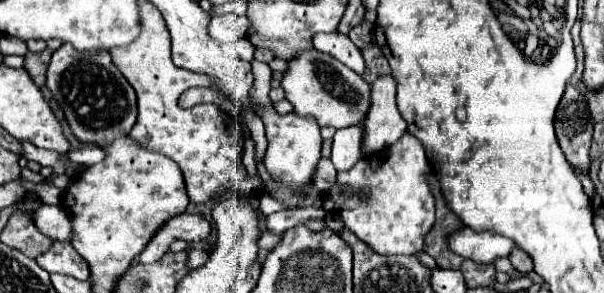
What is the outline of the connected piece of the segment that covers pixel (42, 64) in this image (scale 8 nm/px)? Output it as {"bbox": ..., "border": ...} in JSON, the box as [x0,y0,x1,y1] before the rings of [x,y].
{"bbox":[26,49,52,87],"border":[[[44,49],[42,53],[28,53],[26,55],[26,69],[38,87],[42,87],[46,83],[46,69],[48,69],[50,57],[52,57],[50,49]]]}

